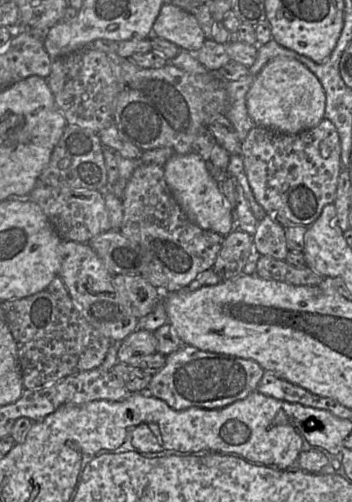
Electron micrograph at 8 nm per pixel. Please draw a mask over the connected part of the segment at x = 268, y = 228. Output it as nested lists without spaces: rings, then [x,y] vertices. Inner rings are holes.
[[[269,214],[259,221],[253,236],[253,245],[261,255],[277,260],[285,260],[289,251],[286,246],[285,228]]]

